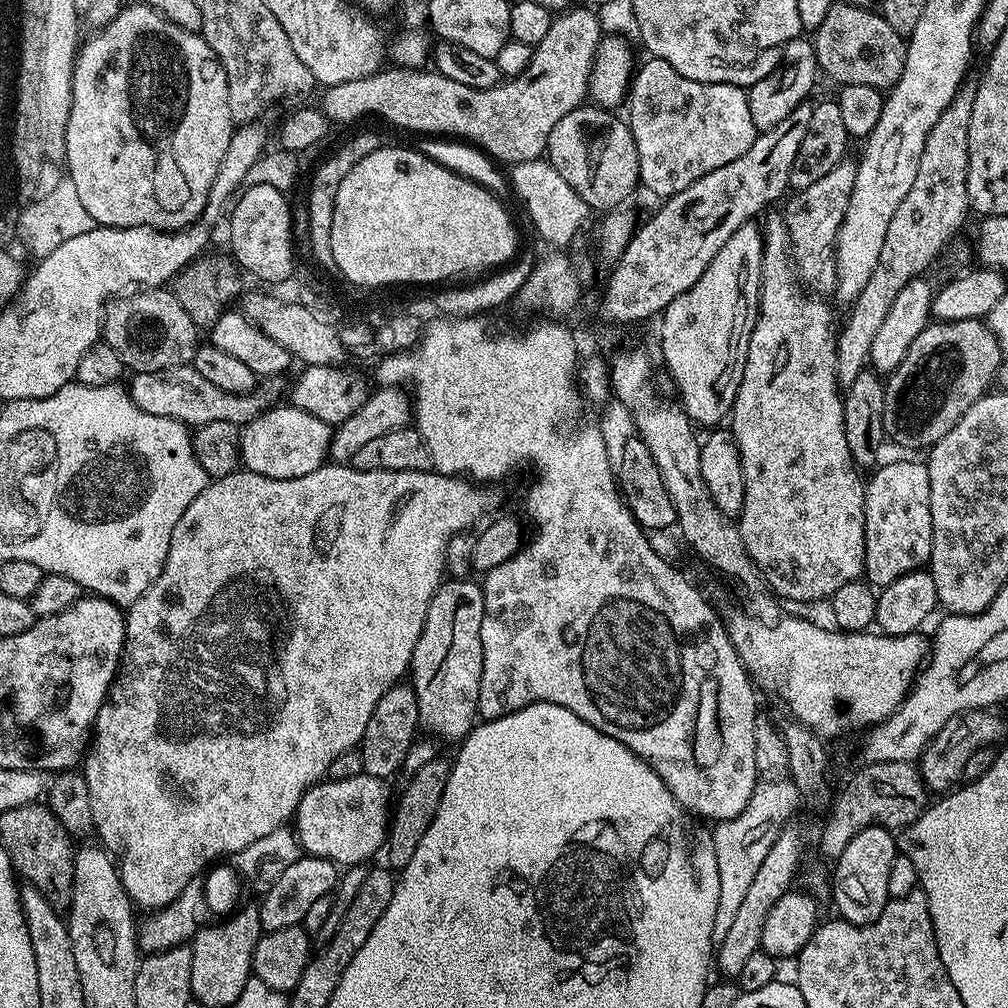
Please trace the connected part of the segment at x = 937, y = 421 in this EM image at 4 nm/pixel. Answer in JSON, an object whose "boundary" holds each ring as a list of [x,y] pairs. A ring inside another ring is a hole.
{"boundary":[[[983,319],[929,323],[922,334],[914,338],[914,346],[906,350],[906,358],[902,358],[900,365],[887,377],[884,385],[885,437],[900,448],[931,449],[959,422],[962,414],[993,387],[992,379],[997,379],[1001,363],[1002,353],[996,336]]]}

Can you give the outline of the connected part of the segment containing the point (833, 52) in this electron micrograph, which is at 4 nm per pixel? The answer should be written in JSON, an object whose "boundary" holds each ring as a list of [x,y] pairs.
{"boundary":[[[847,2],[833,3],[826,18],[822,18],[820,25],[814,29],[814,36],[814,51],[819,71],[823,75],[825,72],[830,79],[837,80],[837,85],[853,84],[891,90],[900,81],[906,58],[906,40],[890,27],[890,22],[886,22],[879,11],[850,6]]]}

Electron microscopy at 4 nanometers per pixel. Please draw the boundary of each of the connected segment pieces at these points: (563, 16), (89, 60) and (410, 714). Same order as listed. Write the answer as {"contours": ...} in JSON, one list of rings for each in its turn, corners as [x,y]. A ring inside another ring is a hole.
{"contours":[[[[569,7],[567,10],[561,11],[559,15],[553,19],[550,30],[546,30],[546,38],[542,38],[542,42],[534,45],[532,50],[532,61],[525,66],[523,72],[518,76],[513,76],[507,82],[495,84],[493,88],[471,88],[470,86],[462,86],[462,82],[454,82],[454,78],[446,78],[442,73],[435,70],[422,72],[419,67],[403,67],[391,66],[385,67],[383,70],[375,72],[373,76],[366,78],[358,78],[354,82],[342,82],[341,84],[329,84],[323,89],[324,104],[322,103],[322,111],[333,125],[336,124],[352,124],[355,120],[360,120],[363,116],[381,116],[388,124],[393,124],[396,128],[409,128],[412,132],[428,132],[424,134],[435,134],[440,138],[459,138],[461,141],[467,142],[478,149],[483,150],[488,156],[502,162],[505,160],[508,166],[517,164],[518,162],[526,162],[527,160],[541,159],[547,153],[548,139],[550,138],[550,130],[554,130],[554,126],[558,126],[558,122],[562,122],[562,118],[566,118],[566,114],[570,114],[574,109],[581,107],[585,103],[588,93],[588,80],[591,78],[593,60],[597,55],[597,49],[601,42],[601,21],[598,19],[597,13],[587,12],[584,8]]],[[[129,3],[109,25],[89,35],[89,40],[83,41],[75,59],[72,76],[72,105],[70,106],[69,122],[66,128],[66,176],[74,182],[78,190],[79,201],[86,208],[87,214],[97,225],[106,228],[158,228],[161,230],[175,230],[186,228],[199,220],[210,194],[210,186],[214,186],[214,178],[218,174],[218,166],[222,166],[222,154],[232,141],[234,131],[234,113],[230,110],[228,101],[228,83],[226,70],[220,60],[210,50],[203,36],[182,30],[174,26],[162,14],[158,14],[147,3]]],[[[411,683],[396,684],[374,706],[374,714],[370,714],[370,722],[366,722],[364,737],[360,740],[358,751],[364,763],[364,772],[370,776],[389,778],[403,769],[404,759],[413,741],[417,739],[416,728],[421,727],[418,698]]]]}

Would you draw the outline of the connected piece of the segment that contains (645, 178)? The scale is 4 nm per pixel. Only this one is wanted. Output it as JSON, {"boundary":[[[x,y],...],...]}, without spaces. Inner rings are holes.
{"boundary":[[[648,58],[643,64],[644,61],[635,69],[626,97],[626,123],[632,132],[634,146],[638,148],[640,184],[643,187],[648,187],[659,198],[673,196],[686,190],[690,182],[698,182],[698,178],[710,174],[710,170],[718,170],[718,166],[726,166],[726,162],[734,162],[734,158],[742,158],[742,154],[750,150],[758,129],[754,126],[754,118],[750,118],[747,91],[740,84],[694,82],[694,78],[678,74],[670,62],[655,58]]]}

